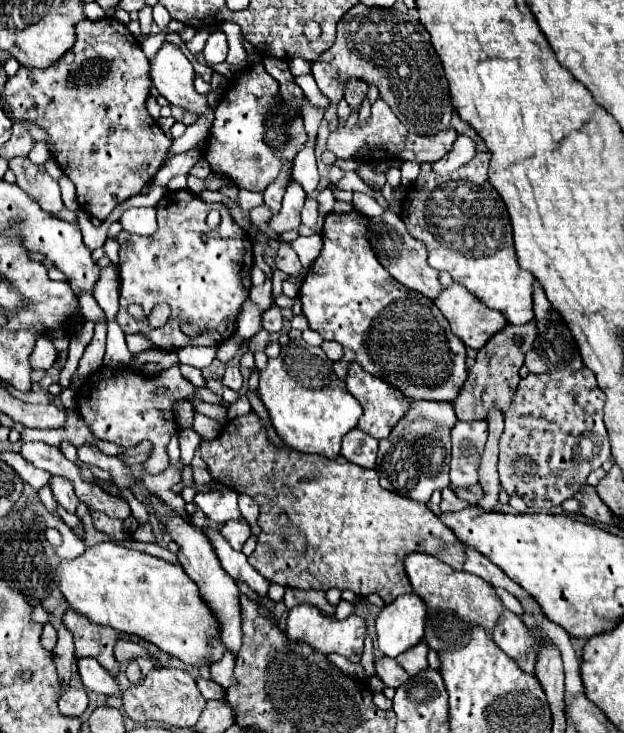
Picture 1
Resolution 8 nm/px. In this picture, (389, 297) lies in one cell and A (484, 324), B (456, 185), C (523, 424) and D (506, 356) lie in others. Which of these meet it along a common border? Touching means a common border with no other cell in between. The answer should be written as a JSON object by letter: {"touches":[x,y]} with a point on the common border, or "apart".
{"A":{"touches":[448,323]},"B":"apart","C":"apart","D":{"touches":[462,386]}}

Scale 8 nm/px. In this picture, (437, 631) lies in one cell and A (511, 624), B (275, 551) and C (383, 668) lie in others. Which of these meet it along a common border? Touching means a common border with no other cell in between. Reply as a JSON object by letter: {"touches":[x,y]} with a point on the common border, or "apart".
{"A":{"touches":[495,622]},"B":{"touches":[428,554]},"C":"apart"}

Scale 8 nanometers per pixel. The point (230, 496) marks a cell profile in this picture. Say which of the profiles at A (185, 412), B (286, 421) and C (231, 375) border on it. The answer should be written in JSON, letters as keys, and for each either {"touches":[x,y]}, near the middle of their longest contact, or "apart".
{"A":"apart","B":"apart","C":"apart"}

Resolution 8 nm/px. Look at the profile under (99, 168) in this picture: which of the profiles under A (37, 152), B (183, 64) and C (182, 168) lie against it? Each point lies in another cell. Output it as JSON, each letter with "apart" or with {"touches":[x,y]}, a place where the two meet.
{"A":{"touches":[49,151]},"B":{"touches":[147,72]},"C":{"touches":[160,168]}}

